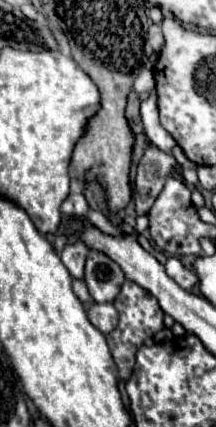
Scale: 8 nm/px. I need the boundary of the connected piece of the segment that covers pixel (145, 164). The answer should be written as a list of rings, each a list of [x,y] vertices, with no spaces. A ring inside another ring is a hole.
[[[147,140],[147,146],[143,150],[143,158],[137,166],[137,178],[135,178],[135,186],[133,186],[133,202],[135,202],[137,216],[145,216],[149,212],[159,190],[163,188],[163,178],[169,176],[171,168],[175,168],[181,173],[186,184],[198,184],[196,170],[181,168],[175,164],[171,154],[159,150],[155,144],[151,144]]]

